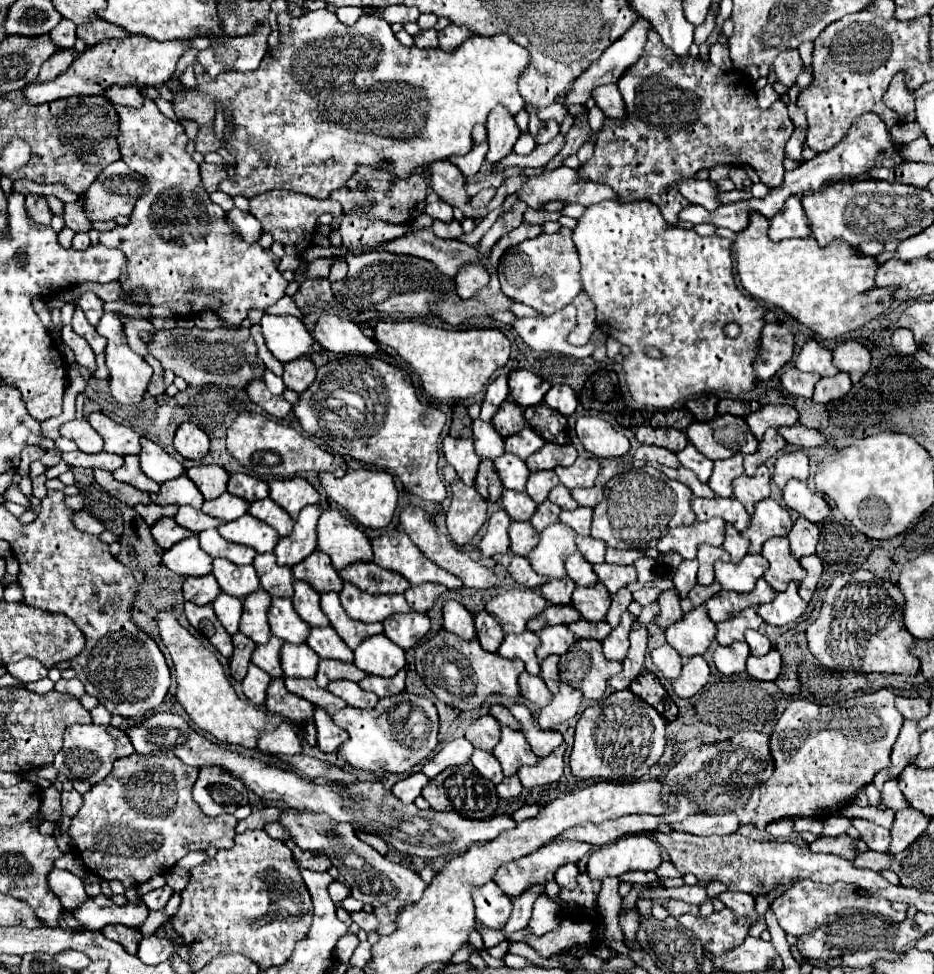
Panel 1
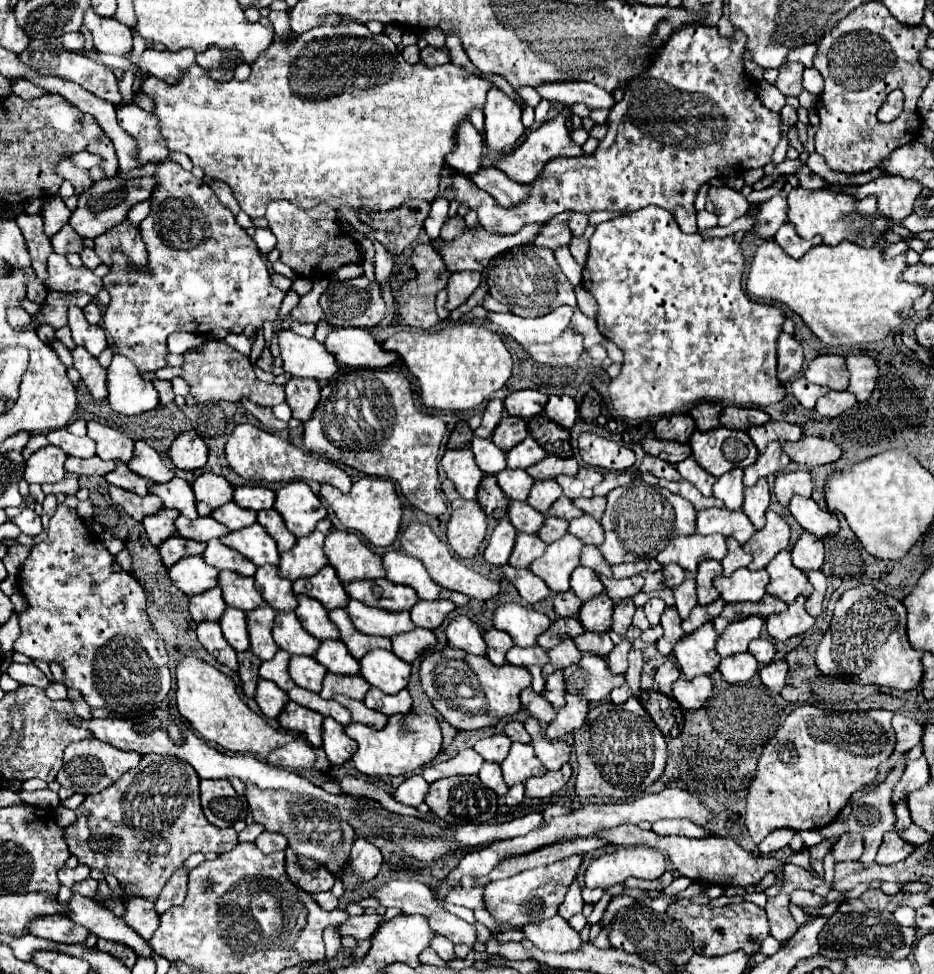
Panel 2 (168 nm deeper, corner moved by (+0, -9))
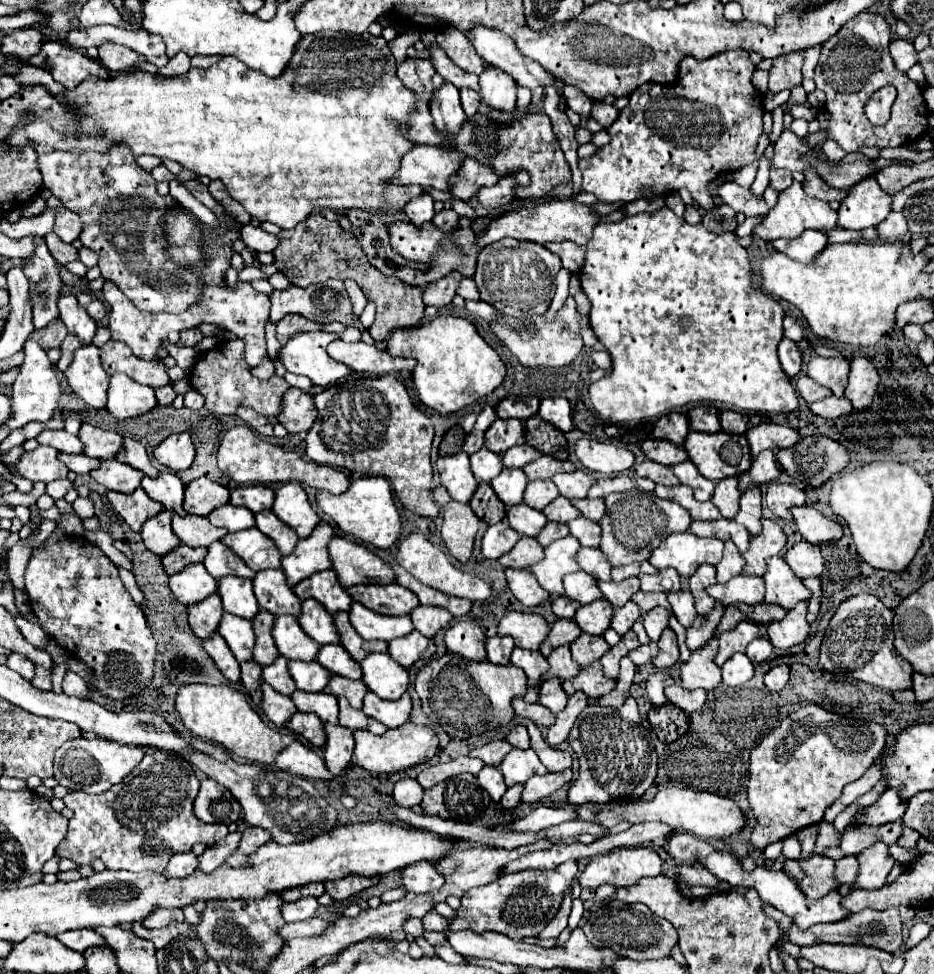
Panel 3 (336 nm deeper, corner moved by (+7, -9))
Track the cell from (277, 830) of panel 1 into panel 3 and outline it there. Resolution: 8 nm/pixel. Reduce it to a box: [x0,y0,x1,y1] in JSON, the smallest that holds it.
[238,827,270,855]

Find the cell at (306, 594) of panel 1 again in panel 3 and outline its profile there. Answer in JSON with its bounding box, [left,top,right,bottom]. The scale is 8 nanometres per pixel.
[298,599,340,645]

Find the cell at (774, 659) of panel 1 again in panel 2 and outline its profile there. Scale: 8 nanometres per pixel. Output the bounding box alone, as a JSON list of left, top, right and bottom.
[759,661,787,693]

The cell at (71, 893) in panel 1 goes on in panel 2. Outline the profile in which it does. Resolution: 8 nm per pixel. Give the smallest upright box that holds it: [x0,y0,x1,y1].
[69,893,151,957]

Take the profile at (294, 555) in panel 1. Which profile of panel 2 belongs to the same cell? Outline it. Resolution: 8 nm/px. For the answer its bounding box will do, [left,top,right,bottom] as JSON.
[279,519,331,581]

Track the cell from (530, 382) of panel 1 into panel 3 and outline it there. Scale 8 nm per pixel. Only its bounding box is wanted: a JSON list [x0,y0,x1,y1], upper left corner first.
[496,397,540,421]

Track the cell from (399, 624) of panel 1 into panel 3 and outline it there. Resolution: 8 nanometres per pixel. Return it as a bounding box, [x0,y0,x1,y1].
[388,631,430,667]

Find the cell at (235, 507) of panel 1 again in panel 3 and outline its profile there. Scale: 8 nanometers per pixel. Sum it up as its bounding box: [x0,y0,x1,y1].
[208,503,254,533]

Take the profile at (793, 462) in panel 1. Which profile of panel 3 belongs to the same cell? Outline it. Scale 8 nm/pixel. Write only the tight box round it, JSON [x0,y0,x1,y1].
[766,483,804,521]

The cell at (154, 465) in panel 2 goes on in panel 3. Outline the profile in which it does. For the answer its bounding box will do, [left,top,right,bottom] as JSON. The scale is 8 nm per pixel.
[116,437,158,477]

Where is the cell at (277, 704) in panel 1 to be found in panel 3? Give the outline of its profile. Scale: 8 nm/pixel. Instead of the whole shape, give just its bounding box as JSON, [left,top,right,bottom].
[286,713,326,747]

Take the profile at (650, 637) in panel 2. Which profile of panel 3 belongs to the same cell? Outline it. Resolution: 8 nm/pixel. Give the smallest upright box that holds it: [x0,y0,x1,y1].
[628,641,658,667]

